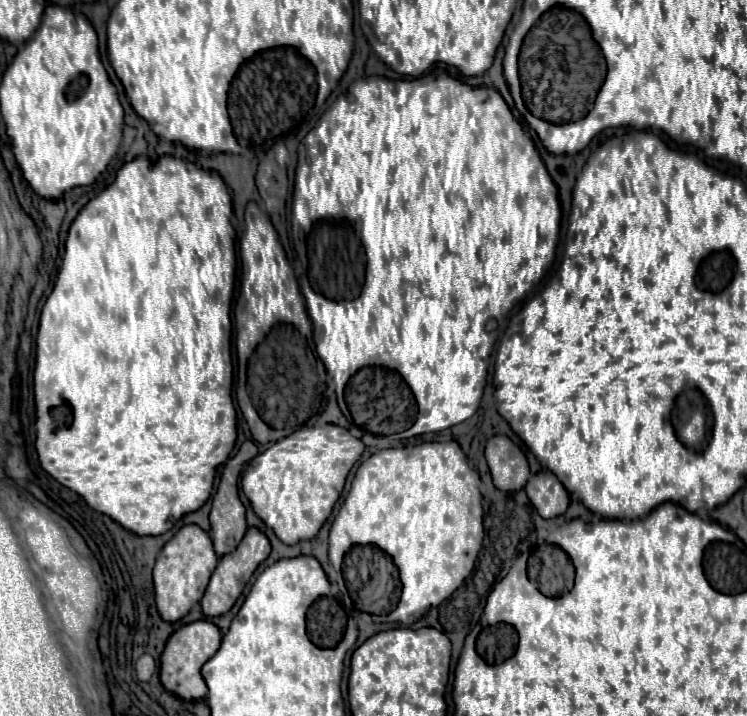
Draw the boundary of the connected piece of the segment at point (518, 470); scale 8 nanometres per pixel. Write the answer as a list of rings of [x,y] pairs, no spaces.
[[[498,434],[486,442],[486,460],[496,488],[512,492],[526,486],[530,476],[528,458],[508,436]]]

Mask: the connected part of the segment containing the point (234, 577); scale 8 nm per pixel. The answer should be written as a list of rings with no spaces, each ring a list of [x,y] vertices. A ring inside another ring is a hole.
[[[248,528],[246,536],[242,538],[242,542],[238,544],[238,548],[226,556],[222,556],[222,560],[218,562],[210,584],[206,588],[206,594],[202,598],[202,610],[206,616],[222,616],[226,614],[234,602],[238,600],[238,596],[242,594],[242,588],[246,586],[246,582],[250,580],[250,576],[254,574],[254,570],[258,568],[258,564],[262,560],[266,560],[270,554],[270,540],[266,538],[264,532],[260,532],[258,528]],[[268,550],[268,552],[266,552]]]

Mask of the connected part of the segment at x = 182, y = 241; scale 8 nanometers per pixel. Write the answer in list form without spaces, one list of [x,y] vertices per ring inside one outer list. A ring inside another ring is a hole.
[[[138,156],[132,162],[126,162],[118,172],[116,172],[116,180],[102,190],[96,198],[92,198],[74,218],[70,230],[68,230],[68,238],[66,238],[66,252],[62,258],[62,268],[58,272],[56,284],[52,288],[52,294],[48,296],[44,308],[42,308],[38,327],[38,336],[36,336],[36,370],[34,370],[34,398],[36,398],[36,450],[38,450],[38,458],[42,468],[56,478],[60,484],[64,484],[66,488],[74,490],[76,494],[80,494],[90,508],[108,514],[112,520],[116,520],[118,524],[122,524],[126,530],[140,534],[140,536],[158,536],[168,532],[184,514],[198,510],[208,498],[213,494],[214,480],[217,474],[218,467],[228,460],[234,442],[236,442],[236,410],[234,410],[234,402],[232,402],[232,360],[230,360],[230,300],[232,300],[232,288],[234,288],[235,270],[237,264],[237,256],[235,248],[237,248],[237,238],[230,218],[233,215],[232,196],[230,190],[226,186],[226,182],[222,180],[222,176],[218,172],[208,172],[204,168],[198,168],[192,162],[184,162],[178,158],[170,158],[170,156],[162,156],[156,162],[152,162],[146,156]],[[68,406],[68,414],[72,416],[70,424],[58,424],[54,420],[54,410]]]

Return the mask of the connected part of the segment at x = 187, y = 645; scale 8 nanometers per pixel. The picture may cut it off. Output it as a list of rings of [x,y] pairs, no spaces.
[[[196,620],[182,628],[178,628],[166,642],[166,648],[162,652],[162,666],[160,666],[160,680],[168,692],[174,692],[186,700],[202,700],[208,692],[208,686],[200,674],[202,664],[214,656],[214,652],[220,648],[220,628],[208,620]]]

